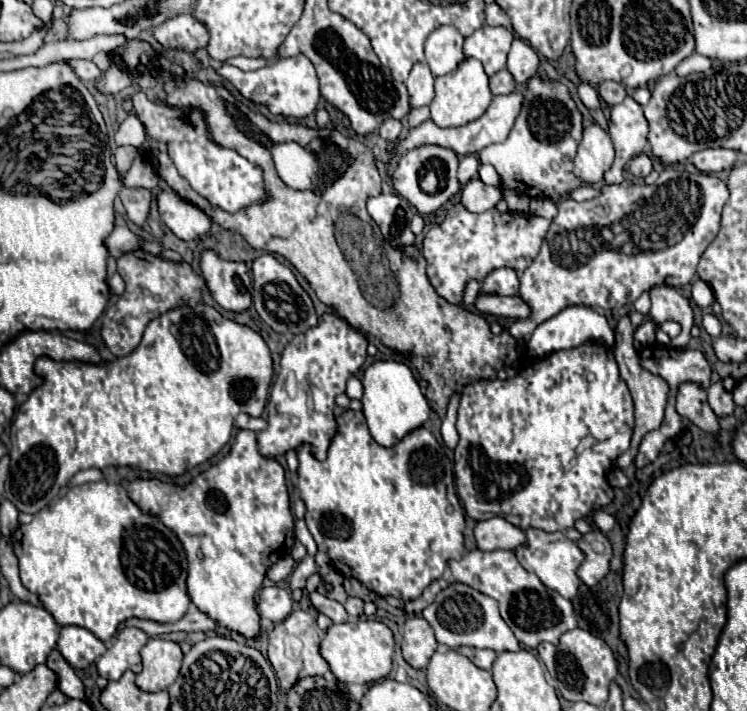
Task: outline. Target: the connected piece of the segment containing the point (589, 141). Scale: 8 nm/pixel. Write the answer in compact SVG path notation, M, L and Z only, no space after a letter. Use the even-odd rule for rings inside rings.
M591 124L583 130L583 138L579 142L579 150L575 156L575 176L579 176L587 184L595 184L603 180L605 170L611 168L615 158L613 142L599 124Z

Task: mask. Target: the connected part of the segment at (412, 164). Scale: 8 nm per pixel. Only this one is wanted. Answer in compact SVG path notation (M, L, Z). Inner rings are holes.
M425 144L425 146L419 146L419 148L413 148L411 152L403 154L395 172L393 172L393 186L397 190L399 196L403 196L405 200L409 200L421 214L429 214L429 212L435 212L439 206L443 206L451 196L455 196L461 188L459 180L457 180L457 154L451 152L449 148L443 148L443 146L431 146L431 144ZM429 172L435 172L437 178L441 178L445 182L443 190L437 190L437 192L425 192L421 188L421 180L429 174Z

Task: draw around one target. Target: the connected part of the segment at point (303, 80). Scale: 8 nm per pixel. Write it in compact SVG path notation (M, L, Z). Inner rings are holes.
M295 56L295 58L281 58L275 64L269 64L267 68L259 68L253 72L243 72L239 68L231 68L241 74L241 80L233 82L237 92L247 100L255 104L269 106L271 114L275 116L287 116L287 118L305 118L309 114L317 112L317 106L321 102L321 92L319 92L319 78L317 72L305 56Z

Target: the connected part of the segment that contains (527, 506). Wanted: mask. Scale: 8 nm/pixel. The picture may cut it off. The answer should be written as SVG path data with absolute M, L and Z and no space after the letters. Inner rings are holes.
M589 342L535 360L515 378L475 380L467 384L461 390L457 430L455 486L467 514L475 520L503 516L521 530L537 528L559 532L573 528L577 520L591 516L595 508L613 502L615 494L607 482L607 472L615 468L615 460L629 448L633 432L633 400L625 380L619 376L613 350L605 344ZM589 372L595 374L593 382L587 380ZM587 436L593 436L595 442L579 450L581 440Z

